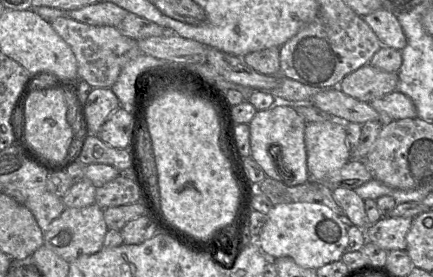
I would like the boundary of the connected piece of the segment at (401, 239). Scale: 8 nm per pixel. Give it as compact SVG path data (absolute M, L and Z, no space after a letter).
M382 217L374 225L364 228L367 240L386 251L406 250L406 235L412 220L413 218Z

